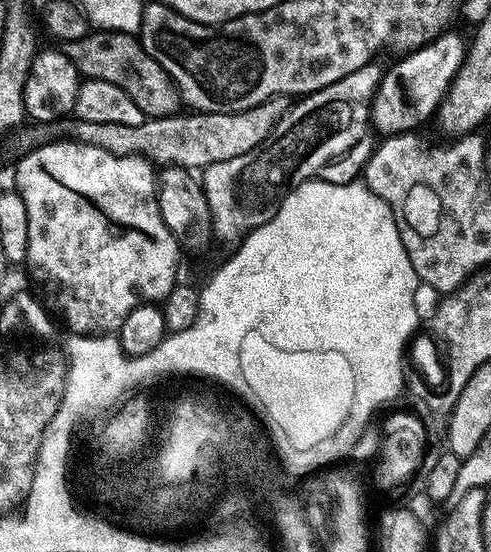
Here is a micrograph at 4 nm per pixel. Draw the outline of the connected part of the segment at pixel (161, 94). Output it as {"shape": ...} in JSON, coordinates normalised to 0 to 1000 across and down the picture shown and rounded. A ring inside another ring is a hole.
{"shape":[[[187,54],[163,72],[141,72],[134,80],[138,103],[155,114],[155,127],[165,139],[183,145],[206,145],[240,156],[240,163],[257,163],[261,176],[293,203],[295,212],[324,214],[356,210],[369,201],[371,183],[358,152],[297,98],[283,71],[267,58],[224,58],[218,54]]]}

